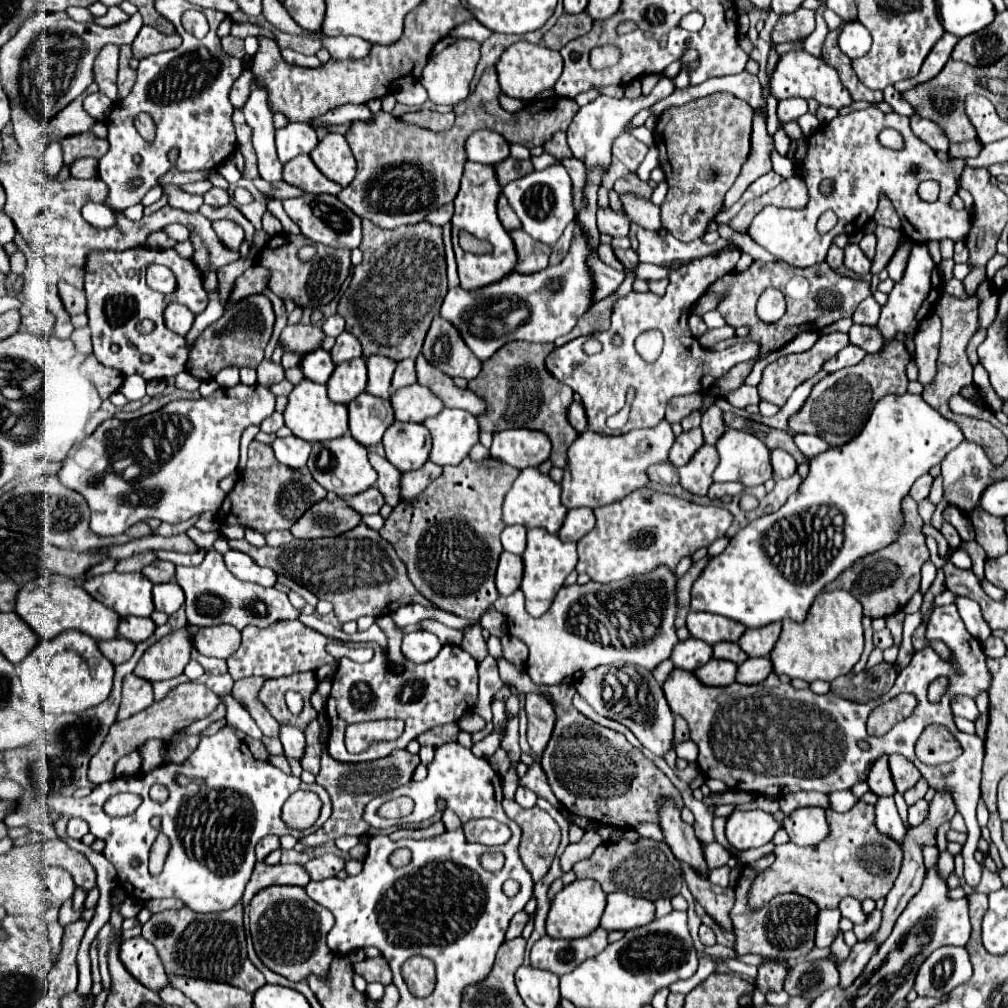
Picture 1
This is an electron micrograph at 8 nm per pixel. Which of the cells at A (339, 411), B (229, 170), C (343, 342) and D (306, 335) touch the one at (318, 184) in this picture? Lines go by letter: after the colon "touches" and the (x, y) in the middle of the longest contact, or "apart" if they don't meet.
A: apart
B: apart
C: apart
D: apart

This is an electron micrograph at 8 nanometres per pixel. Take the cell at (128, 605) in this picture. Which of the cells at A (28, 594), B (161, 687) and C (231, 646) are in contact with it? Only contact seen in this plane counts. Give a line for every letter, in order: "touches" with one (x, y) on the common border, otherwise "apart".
A: touches (98, 601)
B: apart
C: apart

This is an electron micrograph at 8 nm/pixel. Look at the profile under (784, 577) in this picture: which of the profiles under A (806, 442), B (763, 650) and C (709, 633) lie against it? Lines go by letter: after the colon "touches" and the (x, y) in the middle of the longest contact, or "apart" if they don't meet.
A: touches (819, 454)
B: touches (763, 625)
C: touches (721, 615)

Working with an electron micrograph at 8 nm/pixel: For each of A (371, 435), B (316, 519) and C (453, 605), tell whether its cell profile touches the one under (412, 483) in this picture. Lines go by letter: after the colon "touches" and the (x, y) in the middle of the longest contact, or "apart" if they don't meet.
A: apart
B: apart
C: touches (425, 488)

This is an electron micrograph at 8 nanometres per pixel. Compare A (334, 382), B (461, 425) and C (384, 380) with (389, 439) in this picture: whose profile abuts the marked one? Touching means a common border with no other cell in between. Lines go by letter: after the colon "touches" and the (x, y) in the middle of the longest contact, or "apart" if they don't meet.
A: apart
B: touches (430, 438)
C: apart

